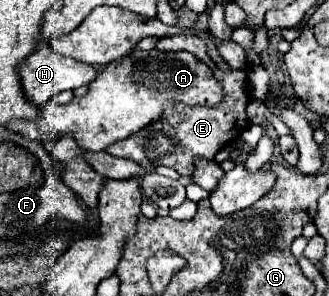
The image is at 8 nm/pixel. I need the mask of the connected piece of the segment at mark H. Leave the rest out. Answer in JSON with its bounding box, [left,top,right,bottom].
[16,43,96,105]

